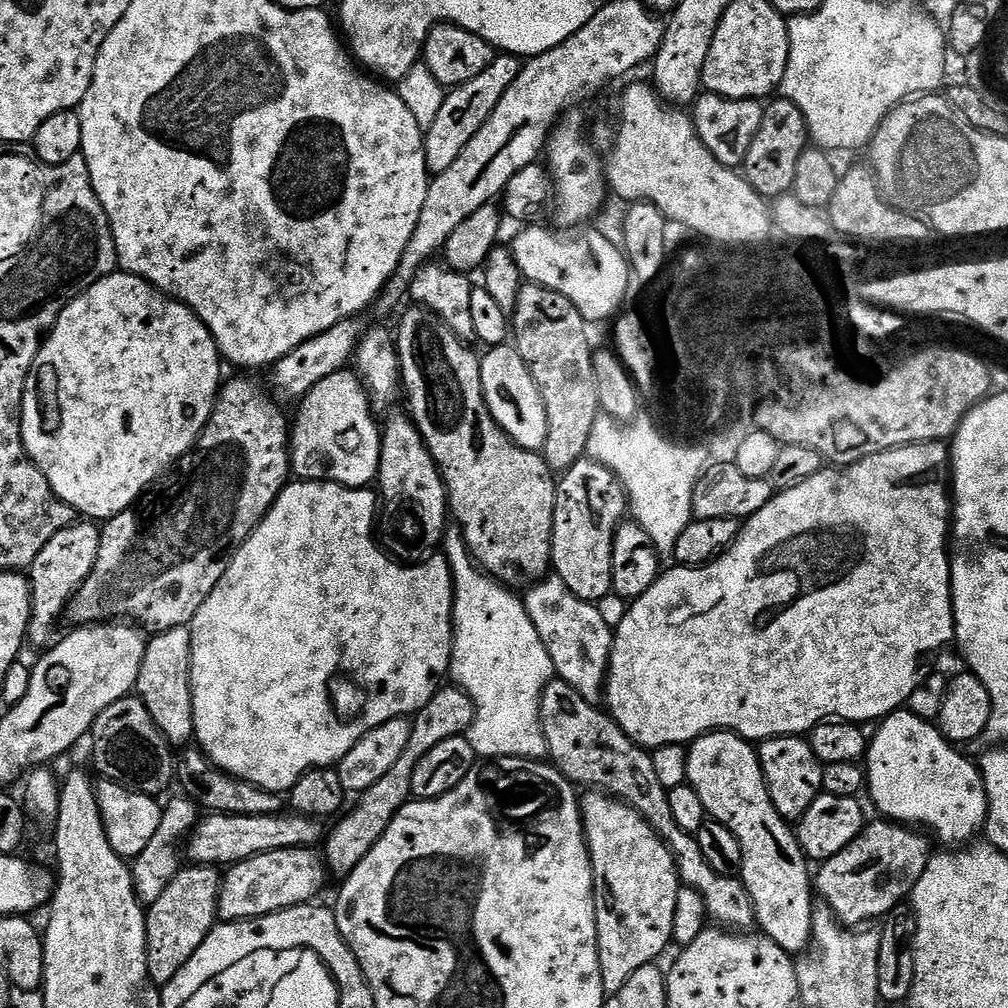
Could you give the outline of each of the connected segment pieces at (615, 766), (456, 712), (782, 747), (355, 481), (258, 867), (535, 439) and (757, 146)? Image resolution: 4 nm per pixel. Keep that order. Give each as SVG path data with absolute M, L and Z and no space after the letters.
M556 678L544 692L544 697L540 703L540 721L542 722L544 737L548 743L548 756L557 771L570 780L572 784L576 786L585 784L585 789L599 790L617 800L623 800L635 812L642 814L642 818L646 818L648 825L671 848L672 855L676 857L676 869L680 871L683 887L693 888L704 899L704 904L708 907L708 915L717 925L728 930L748 930L751 929L748 927L753 927L756 924L756 911L748 891L739 879L718 874L708 865L706 858L702 858L702 850L698 846L695 835L684 832L674 820L673 811L670 810L669 789L664 788L662 783L659 782L651 755L639 744L635 744L618 727L616 721L608 715L607 711L601 710L595 704L588 704L586 698L582 698L582 694L574 691L564 680Z
M441 687L440 691L434 694L434 698L426 702L424 709L416 713L411 721L410 742L402 752L402 758L398 758L398 766L394 766L394 770L390 770L390 774L386 774L382 782L370 786L370 790L359 797L360 805L345 820L340 821L333 832L331 829L327 833L322 844L322 856L331 871L333 868L334 871L340 872L339 874L347 874L356 869L358 862L362 862L362 858L370 854L370 850L380 841L382 834L386 834L396 813L409 803L412 796L412 779L418 762L422 762L422 758L426 758L426 754L430 754L430 750L438 746L438 742L464 736L475 720L474 702L461 688Z
M777 736L775 740L765 740L759 745L758 755L770 790L770 798L778 814L789 822L799 821L824 792L825 765L814 754L811 743L799 736Z
M355 371L330 374L299 401L290 428L292 472L300 480L323 480L344 488L368 488L380 471L381 425L372 417L374 405Z
M283 848L231 865L222 876L219 919L224 922L257 920L260 916L315 901L324 888L326 864L314 853L312 848Z
M492 346L483 353L480 361L480 377L484 401L498 426L518 446L531 452L540 452L548 434L546 406L542 394L522 358L512 346Z
M783 98L776 99L771 101L772 105L769 103L765 107L762 126L758 126L758 134L754 134L754 142L750 144L750 150L742 165L744 179L759 196L765 198L777 198L793 191L798 160L810 140L802 110L798 110L794 102Z

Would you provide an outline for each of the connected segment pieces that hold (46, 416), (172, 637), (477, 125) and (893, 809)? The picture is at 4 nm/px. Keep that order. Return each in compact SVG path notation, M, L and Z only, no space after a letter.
M123 270L110 273L106 278L94 282L90 290L86 290L74 302L70 302L58 318L51 332L44 337L40 352L36 356L34 366L26 378L24 397L20 407L20 437L24 448L28 451L33 464L42 470L42 474L50 482L54 494L62 502L72 507L73 513L82 515L92 522L113 520L131 508L145 492L157 483L156 480L167 468L172 468L180 459L187 457L195 449L196 442L204 433L212 411L216 409L216 398L220 395L220 364L222 357L216 347L210 330L185 304L159 292L153 284L147 284L140 276L132 276Z
M187 627L157 632L148 640L148 650L142 660L142 670L134 692L146 706L146 710L150 710L150 718L154 718L154 726L162 730L169 744L188 746L193 743L196 731L192 705L192 633Z
M511 54L497 55L491 66L478 74L478 78L472 78L470 82L459 84L457 88L447 93L442 110L438 118L424 134L424 149L426 150L426 166L429 173L439 174L450 170L454 162L458 162L458 154L466 150L470 138L482 130L482 126L494 114L500 100L506 94L518 78L522 64L517 57Z
M897 710L885 716L877 728L880 729L876 737L871 737L866 753L866 792L872 795L879 815L897 824L929 828L924 830L933 837L936 835L944 846L964 846L975 841L988 817L988 795L979 767L973 761L971 764L956 749L959 747L945 738L933 721L918 718L910 711Z

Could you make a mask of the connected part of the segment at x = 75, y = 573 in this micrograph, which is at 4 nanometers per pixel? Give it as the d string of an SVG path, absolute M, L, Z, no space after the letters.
M73 522L69 528L56 534L46 546L42 546L42 554L34 558L30 569L32 620L28 623L27 639L39 650L49 647L50 641L57 635L56 619L65 615L72 597L94 570L94 564L98 562L100 534L101 529L95 523Z

